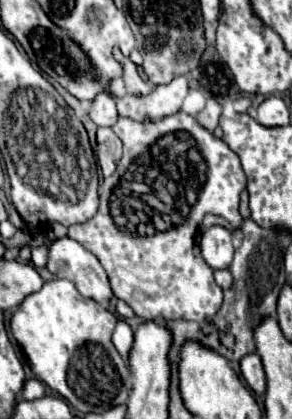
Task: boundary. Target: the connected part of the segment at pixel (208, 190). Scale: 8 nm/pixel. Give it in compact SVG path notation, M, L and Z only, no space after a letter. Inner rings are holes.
M183 110L149 124L121 116L113 126L113 132L117 132L123 142L121 164L117 166L117 172L99 186L99 212L81 226L69 226L67 236L99 258L115 298L127 302L139 318L151 320L163 316L169 320L209 320L221 306L223 290L213 278L201 278L201 266L185 266L185 258L191 256L193 236L207 212L223 216L233 228L243 224L239 194L247 186L247 176L239 164L239 156Z

